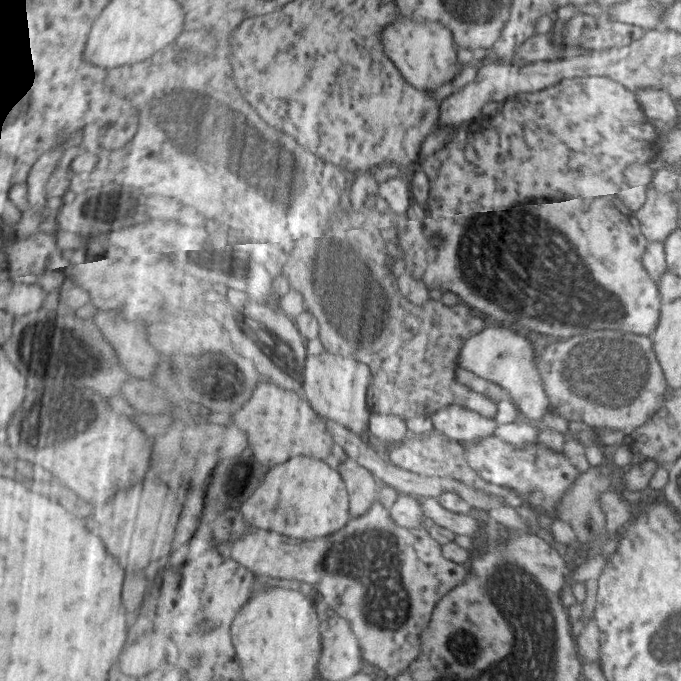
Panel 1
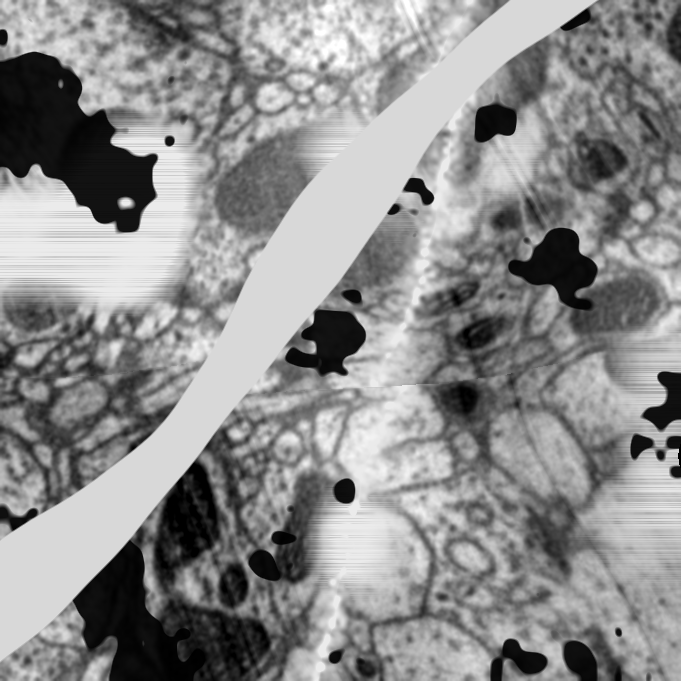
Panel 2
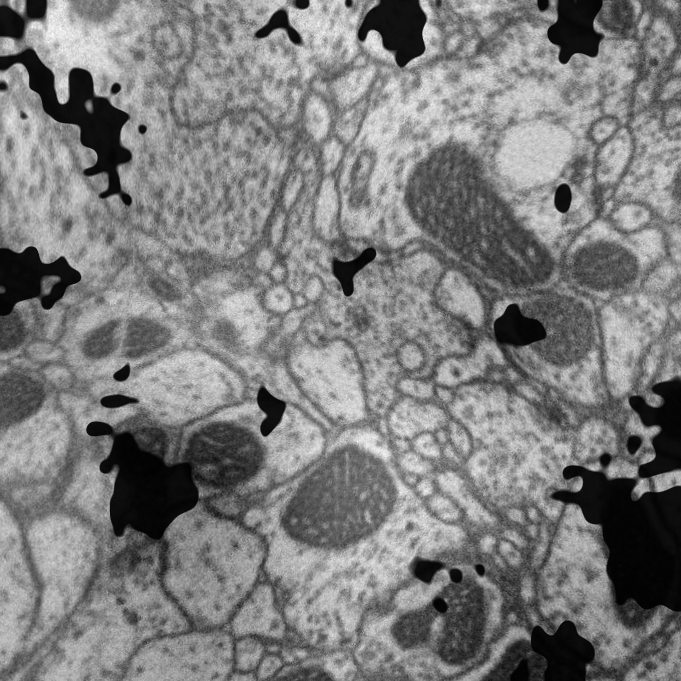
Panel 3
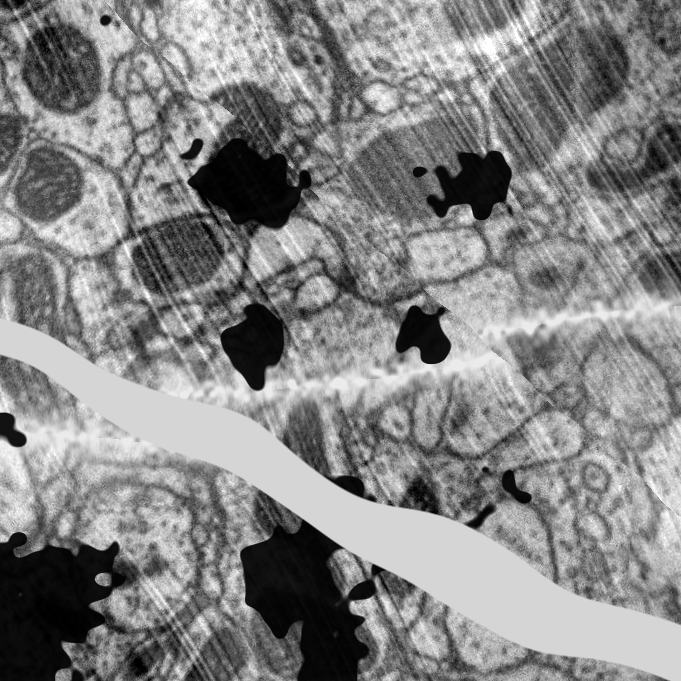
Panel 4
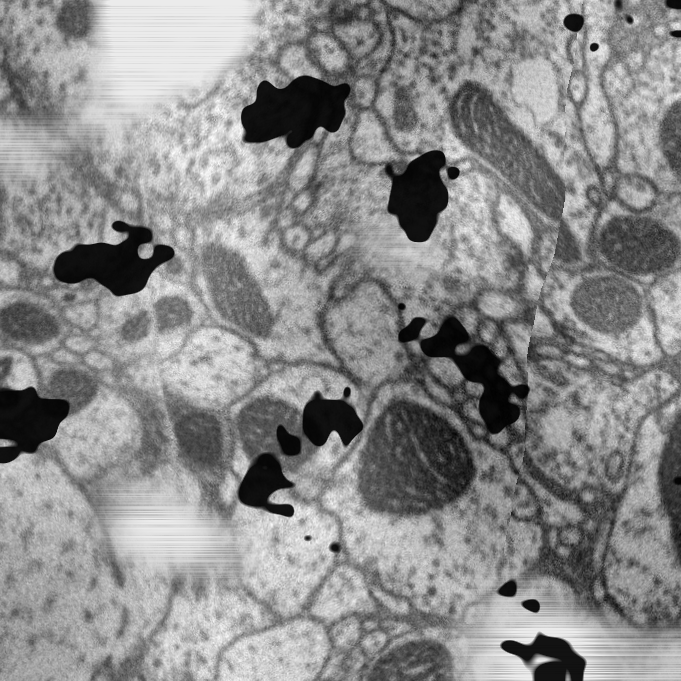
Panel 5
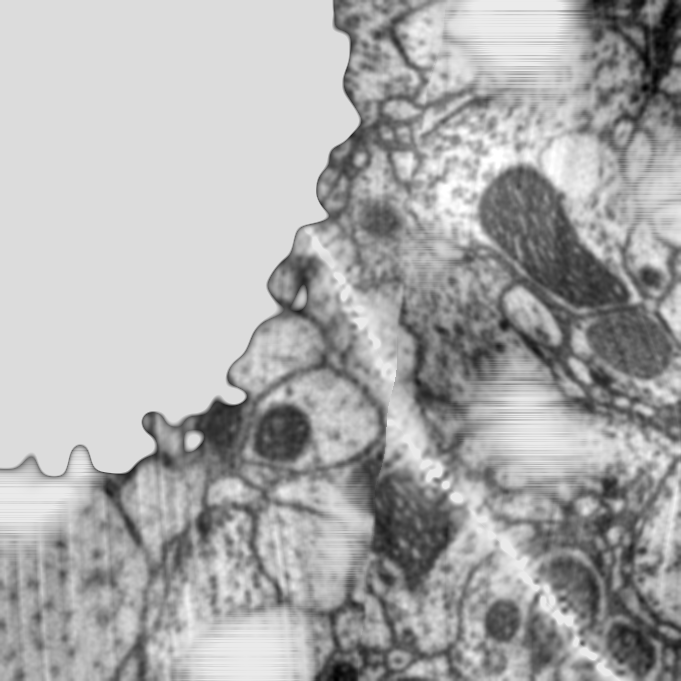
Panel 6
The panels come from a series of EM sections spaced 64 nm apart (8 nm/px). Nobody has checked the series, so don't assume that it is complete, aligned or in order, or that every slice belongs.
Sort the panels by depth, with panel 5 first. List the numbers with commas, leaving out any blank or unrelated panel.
5, 3, 6, 1, 2, 4

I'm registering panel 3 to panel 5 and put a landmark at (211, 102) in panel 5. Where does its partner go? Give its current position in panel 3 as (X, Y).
(205, 132)

